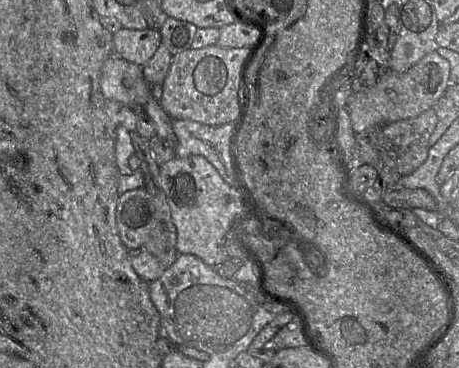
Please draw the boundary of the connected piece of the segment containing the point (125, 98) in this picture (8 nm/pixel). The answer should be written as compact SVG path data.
M116 54L108 57L101 68L101 91L107 100L127 105L144 106L151 94L142 66L129 62Z

